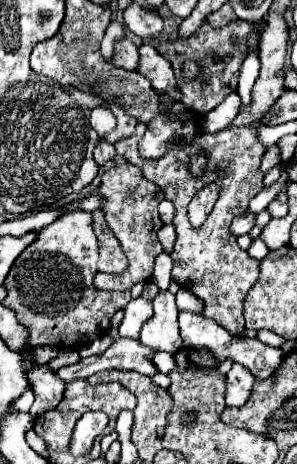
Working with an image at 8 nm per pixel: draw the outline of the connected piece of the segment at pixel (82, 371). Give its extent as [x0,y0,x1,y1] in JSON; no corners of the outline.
[57,327,157,381]

